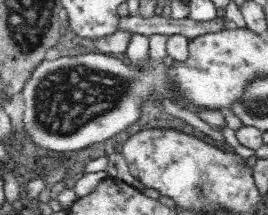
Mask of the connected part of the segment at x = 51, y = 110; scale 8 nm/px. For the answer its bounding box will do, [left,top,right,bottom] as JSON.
[21,51,226,153]

